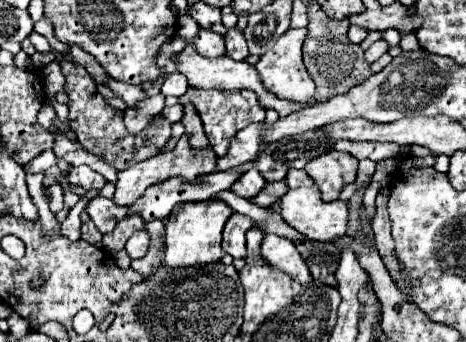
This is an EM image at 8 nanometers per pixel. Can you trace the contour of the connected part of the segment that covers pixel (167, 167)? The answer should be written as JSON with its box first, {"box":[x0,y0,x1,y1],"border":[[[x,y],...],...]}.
{"box":[113,134,217,206],"border":[[[187,134],[181,136],[181,140],[177,142],[177,146],[171,150],[171,152],[161,152],[157,156],[151,156],[127,170],[121,170],[117,174],[117,190],[115,190],[115,196],[113,196],[113,202],[117,202],[119,206],[129,206],[133,204],[133,200],[137,200],[151,184],[159,184],[159,182],[165,182],[169,178],[175,178],[175,176],[181,176],[183,180],[187,182],[193,182],[199,174],[211,174],[215,172],[215,164],[217,164],[217,156],[211,148],[207,150],[195,150],[189,146],[187,142]]]}

